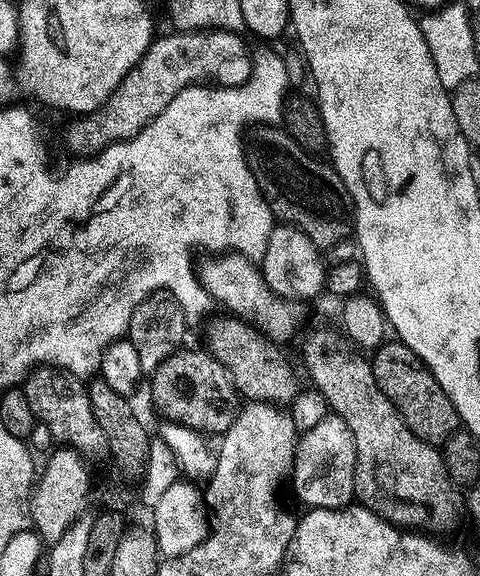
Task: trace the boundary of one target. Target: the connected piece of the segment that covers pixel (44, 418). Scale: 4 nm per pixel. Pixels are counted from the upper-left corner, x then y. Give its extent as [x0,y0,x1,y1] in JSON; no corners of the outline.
[23,366,105,454]

